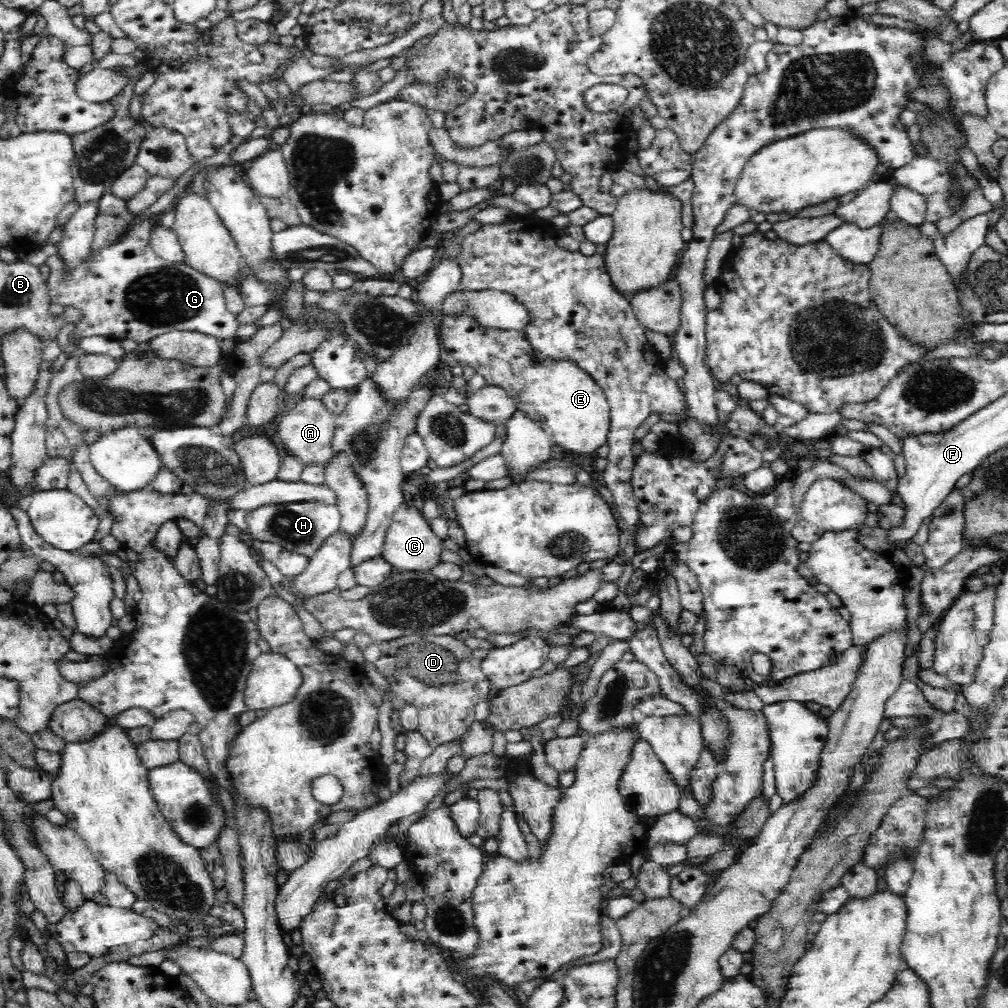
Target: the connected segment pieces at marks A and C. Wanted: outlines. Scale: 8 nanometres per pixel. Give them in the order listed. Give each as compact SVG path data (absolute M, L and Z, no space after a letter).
M304 398L296 403L296 406L286 414L286 420L282 418L280 424L278 424L278 436L280 436L280 442L286 445L286 449L298 457L302 464L320 464L320 466L325 466L329 464L332 458L331 452L331 439L334 436L334 420L332 420L331 415L333 412L328 410L328 407L322 405L322 399L314 398Z
M407 502L396 508L387 526L383 540L383 554L381 555L396 572L402 571L432 571L442 563L442 542L439 536L432 532L430 524L422 518L420 508L409 506Z

